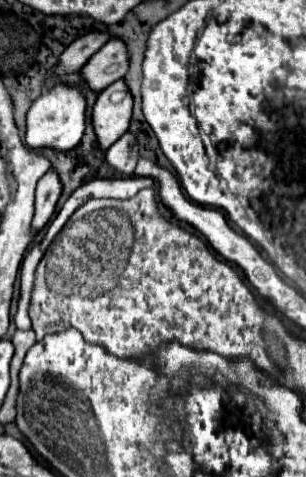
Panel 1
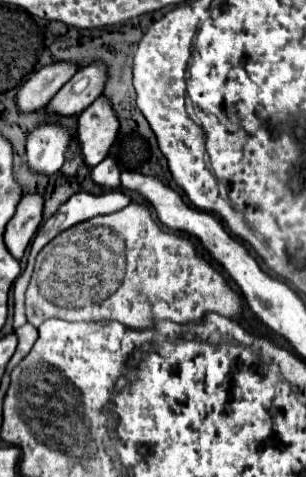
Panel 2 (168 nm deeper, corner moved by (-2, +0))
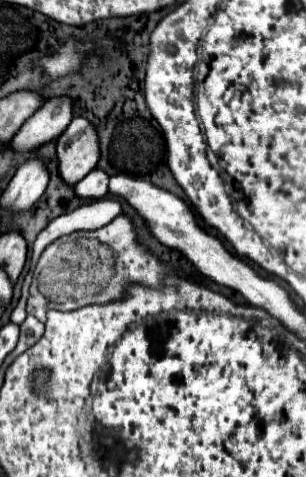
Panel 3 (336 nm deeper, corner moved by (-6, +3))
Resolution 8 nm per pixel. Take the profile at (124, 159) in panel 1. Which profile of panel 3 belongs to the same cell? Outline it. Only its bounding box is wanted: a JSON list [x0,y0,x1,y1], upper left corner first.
[74,169,108,199]

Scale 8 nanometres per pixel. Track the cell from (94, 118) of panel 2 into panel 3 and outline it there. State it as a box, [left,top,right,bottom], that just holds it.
[56,117,100,185]

